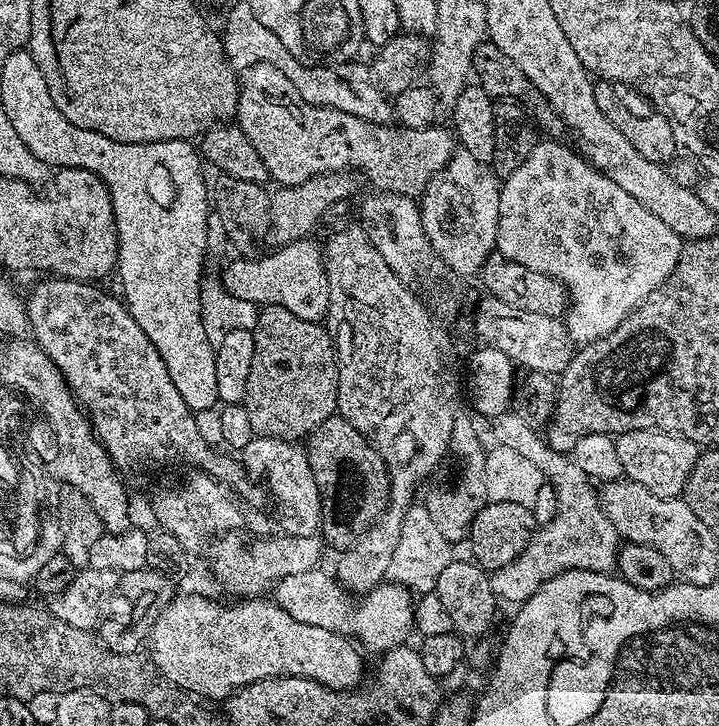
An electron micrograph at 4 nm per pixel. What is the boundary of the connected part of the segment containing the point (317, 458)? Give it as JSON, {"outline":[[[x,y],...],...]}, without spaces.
{"outline":[[[338,414],[326,418],[306,440],[308,465],[320,491],[320,532],[325,545],[349,548],[388,507],[388,471],[384,459],[366,437]]]}

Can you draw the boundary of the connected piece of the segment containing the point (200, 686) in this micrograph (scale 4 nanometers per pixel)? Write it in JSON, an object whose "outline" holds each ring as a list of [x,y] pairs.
{"outline":[[[173,595],[166,610],[158,614],[158,622],[154,622],[146,641],[147,655],[152,657],[154,666],[158,666],[167,683],[178,686],[197,698],[209,696],[217,702],[223,701],[247,684],[271,680],[274,676],[310,678],[336,692],[361,687],[365,679],[364,660],[360,657],[361,649],[349,637],[342,636],[339,632],[322,630],[322,626],[306,626],[306,622],[290,618],[290,614],[286,614],[286,610],[282,610],[275,599],[266,599],[240,598],[237,599],[240,600],[237,604],[219,604],[208,596]]]}

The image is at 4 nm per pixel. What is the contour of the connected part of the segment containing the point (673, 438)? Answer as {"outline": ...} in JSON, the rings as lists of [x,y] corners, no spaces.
{"outline":[[[656,428],[621,432],[615,441],[623,475],[635,484],[646,486],[646,490],[650,490],[650,494],[658,494],[658,498],[677,498],[683,493],[690,470],[694,470],[702,451],[701,445],[687,440],[685,436],[659,432]]]}

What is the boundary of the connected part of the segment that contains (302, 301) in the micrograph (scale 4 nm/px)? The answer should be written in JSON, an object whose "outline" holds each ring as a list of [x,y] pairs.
{"outline":[[[312,239],[295,240],[277,247],[277,252],[261,260],[236,258],[240,260],[234,261],[222,275],[224,287],[232,295],[249,300],[254,305],[277,304],[290,310],[290,314],[298,314],[298,318],[306,318],[306,322],[321,323],[330,310],[330,282],[326,278],[321,241]]]}

